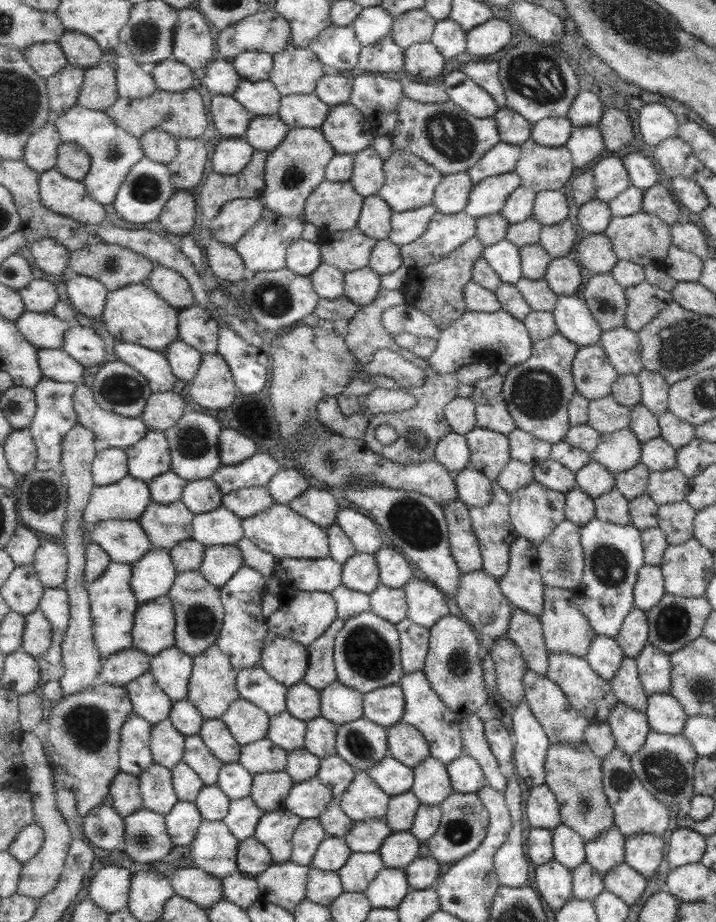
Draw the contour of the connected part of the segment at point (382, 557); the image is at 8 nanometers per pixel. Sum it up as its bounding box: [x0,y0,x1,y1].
[374,544,414,589]

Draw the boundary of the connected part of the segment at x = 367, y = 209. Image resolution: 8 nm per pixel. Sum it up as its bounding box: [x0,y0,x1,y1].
[358,194,394,239]

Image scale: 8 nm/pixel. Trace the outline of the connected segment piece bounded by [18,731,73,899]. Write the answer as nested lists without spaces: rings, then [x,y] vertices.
[[[25,731],[21,746],[24,753],[25,776],[29,780],[28,788],[33,793],[33,802],[35,802],[35,822],[45,829],[44,833],[46,837],[41,850],[29,862],[24,863],[18,893],[29,895],[34,899],[40,899],[56,889],[57,883],[64,872],[73,838],[71,838],[71,830],[69,830],[69,826],[65,822],[65,817],[59,808],[54,791],[54,770],[51,767],[51,762],[47,760],[47,754],[43,750],[41,740],[37,738],[33,731]]]

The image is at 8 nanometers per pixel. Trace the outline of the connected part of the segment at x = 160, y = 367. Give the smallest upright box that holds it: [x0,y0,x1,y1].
[115,341,177,393]

